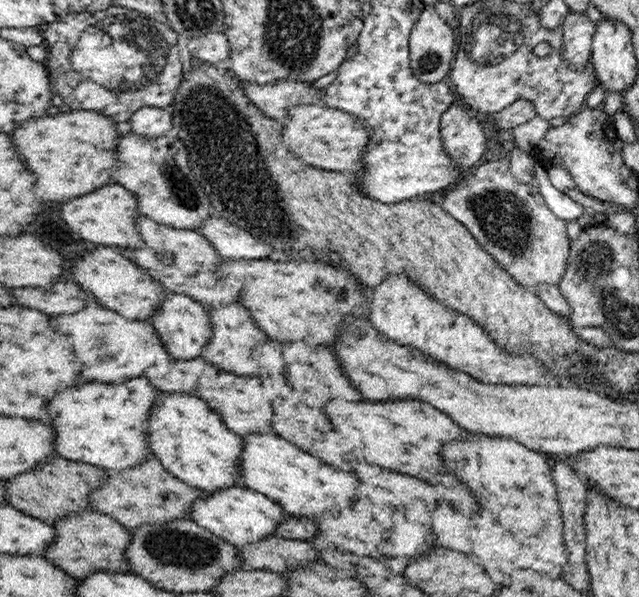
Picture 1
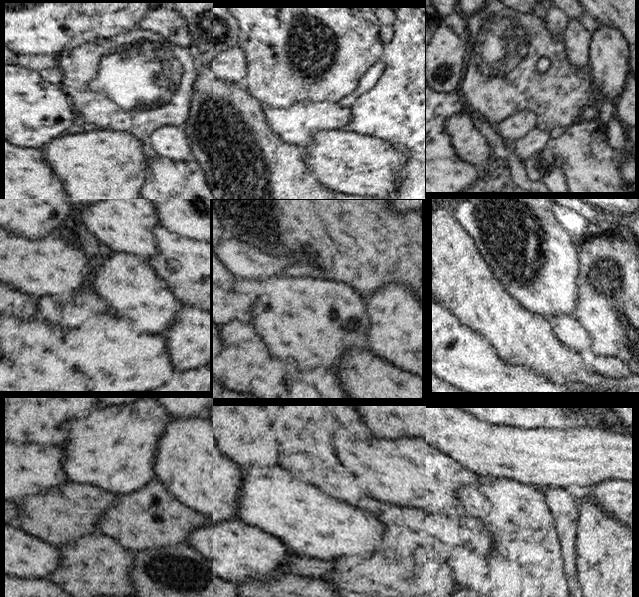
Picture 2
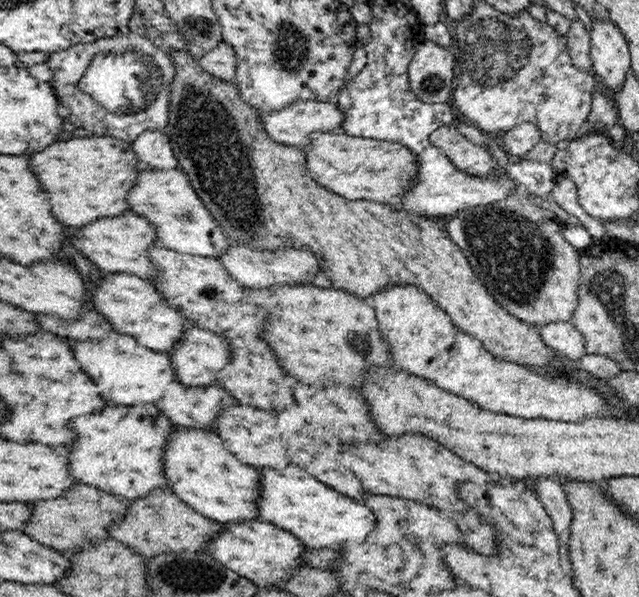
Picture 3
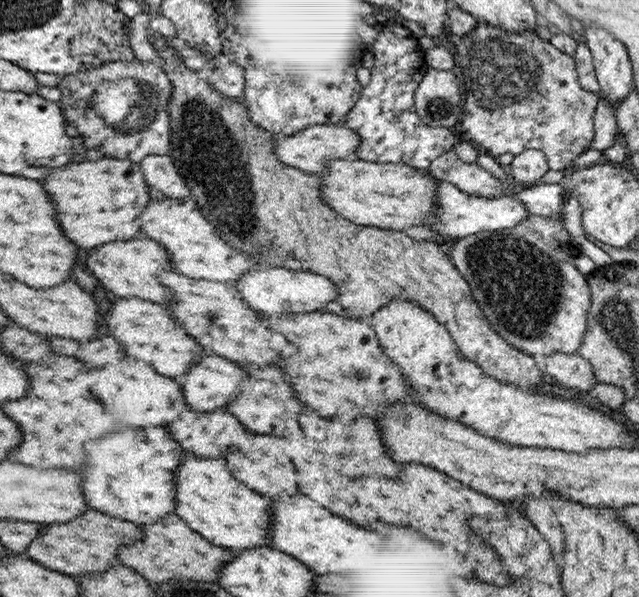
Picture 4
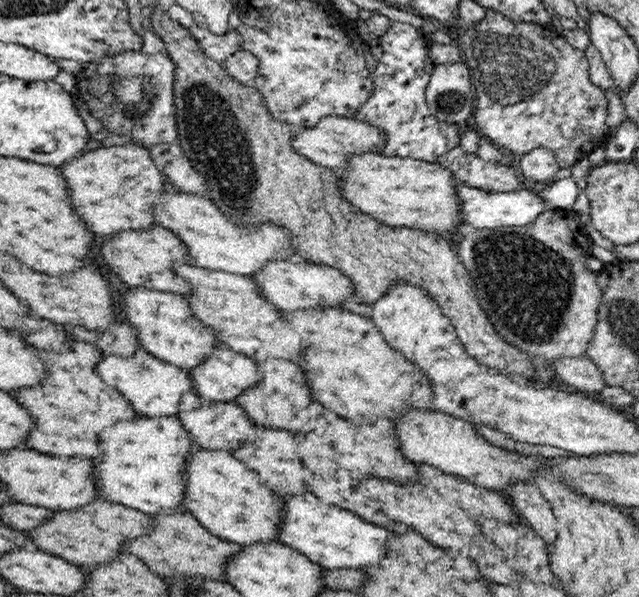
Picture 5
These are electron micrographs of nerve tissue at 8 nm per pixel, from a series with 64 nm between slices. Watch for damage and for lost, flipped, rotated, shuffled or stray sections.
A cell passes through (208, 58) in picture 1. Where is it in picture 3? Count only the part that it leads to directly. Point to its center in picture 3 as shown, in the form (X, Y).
(222, 63)

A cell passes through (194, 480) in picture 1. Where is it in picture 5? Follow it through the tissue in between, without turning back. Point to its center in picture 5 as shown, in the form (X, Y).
(229, 500)

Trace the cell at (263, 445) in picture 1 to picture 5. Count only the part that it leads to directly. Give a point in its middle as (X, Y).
(331, 537)

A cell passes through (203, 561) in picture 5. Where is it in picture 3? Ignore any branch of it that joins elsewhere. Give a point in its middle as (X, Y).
(162, 522)

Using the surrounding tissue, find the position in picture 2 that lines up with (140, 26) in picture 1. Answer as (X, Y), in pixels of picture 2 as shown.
(153, 47)

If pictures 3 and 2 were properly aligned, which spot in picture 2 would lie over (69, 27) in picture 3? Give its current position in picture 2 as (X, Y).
(82, 29)

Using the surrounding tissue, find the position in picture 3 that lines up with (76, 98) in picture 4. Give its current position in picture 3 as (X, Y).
(73, 77)

